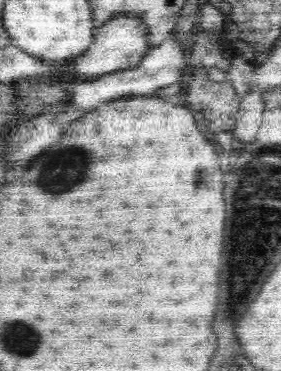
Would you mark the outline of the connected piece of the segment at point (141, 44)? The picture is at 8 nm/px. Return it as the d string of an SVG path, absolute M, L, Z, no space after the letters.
M114 16L110 22L102 27L96 27L93 32L93 42L80 55L73 59L64 59L64 63L70 67L68 79L97 79L106 73L123 71L133 67L152 48L147 39L146 25L137 19L137 16Z

